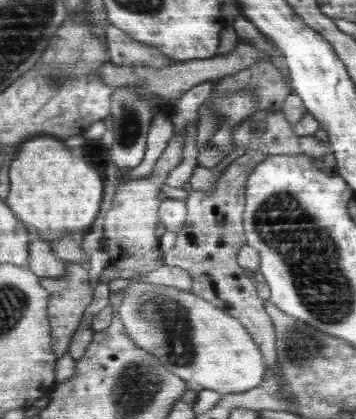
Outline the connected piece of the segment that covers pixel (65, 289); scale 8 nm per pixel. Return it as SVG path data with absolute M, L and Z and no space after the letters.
M68 262L69 269L62 278L42 279L43 286L50 292L49 314L53 328L54 351L58 357L62 358L64 354L69 353L76 331L81 327L82 320L86 318L92 300L94 300L94 290L92 282L95 281L95 274L89 269L83 268L81 264Z

